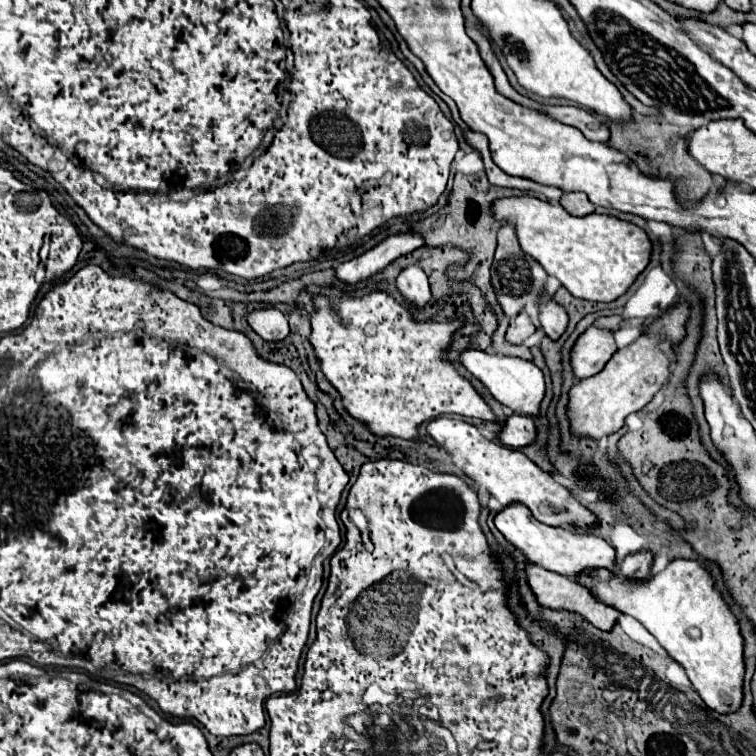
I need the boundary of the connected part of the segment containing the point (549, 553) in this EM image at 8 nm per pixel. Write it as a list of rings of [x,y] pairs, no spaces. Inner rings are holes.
[[[513,502],[507,508],[499,510],[495,514],[495,526],[517,550],[521,550],[533,564],[539,564],[545,570],[551,570],[569,578],[575,578],[585,568],[613,570],[615,550],[603,538],[597,538],[591,534],[577,534],[567,528],[539,524],[539,520],[531,516],[531,510],[519,502]]]

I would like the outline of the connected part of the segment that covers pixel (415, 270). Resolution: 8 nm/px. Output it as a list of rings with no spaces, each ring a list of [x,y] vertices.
[[[409,266],[397,276],[397,288],[401,296],[413,304],[417,310],[425,308],[425,304],[431,300],[427,274],[419,266]]]

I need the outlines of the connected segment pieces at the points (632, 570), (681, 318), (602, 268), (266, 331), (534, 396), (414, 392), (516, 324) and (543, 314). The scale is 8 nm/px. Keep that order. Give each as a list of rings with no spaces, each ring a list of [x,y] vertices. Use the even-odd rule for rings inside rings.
[[[635,552],[635,554],[625,556],[625,560],[621,564],[621,572],[625,578],[641,580],[641,578],[649,576],[651,564],[653,564],[653,556],[649,552]]]
[[[687,304],[675,306],[671,314],[661,316],[633,344],[617,350],[599,374],[579,380],[575,386],[571,386],[567,402],[567,418],[571,434],[575,438],[599,440],[603,436],[617,432],[631,412],[641,410],[653,398],[653,394],[661,388],[661,384],[669,376],[669,364],[671,364],[671,360],[661,352],[659,342],[663,338],[679,342],[685,332],[683,326],[687,322],[687,316],[689,316]]]
[[[531,194],[499,198],[491,204],[491,214],[495,220],[505,220],[515,226],[517,240],[525,254],[533,256],[549,276],[555,276],[573,296],[591,300],[591,302],[611,302],[625,294],[625,290],[635,282],[635,278],[649,264],[651,256],[651,240],[649,236],[635,224],[619,220],[607,214],[587,214],[583,218],[571,216],[559,202],[541,200]]]
[[[277,308],[253,310],[249,314],[249,326],[267,342],[283,340],[289,334],[289,322]]]
[[[467,348],[459,354],[459,362],[477,378],[481,380],[487,390],[493,394],[495,400],[501,404],[509,406],[513,412],[523,412],[527,416],[537,416],[539,404],[545,394],[545,382],[543,382],[543,372],[529,360],[517,358],[517,356],[499,356],[499,354],[489,354],[483,350]]]
[[[371,292],[371,294],[363,296],[363,298],[335,298],[335,300],[327,298],[327,296],[319,296],[319,298],[315,298],[315,306],[317,306],[317,310],[311,314],[311,338],[309,340],[311,340],[313,348],[315,348],[315,356],[321,362],[323,374],[341,392],[343,406],[347,408],[347,412],[351,416],[355,416],[357,420],[365,422],[369,426],[369,430],[375,432],[377,436],[399,436],[399,438],[405,438],[405,440],[415,440],[417,438],[417,424],[421,424],[425,420],[431,420],[431,418],[437,418],[439,414],[447,414],[447,412],[455,412],[455,414],[461,414],[461,416],[473,416],[473,418],[481,418],[481,420],[495,420],[493,412],[487,408],[485,400],[475,392],[471,382],[465,380],[463,376],[459,376],[459,372],[449,364],[449,360],[443,354],[443,350],[447,348],[447,344],[451,340],[453,330],[459,326],[457,322],[417,322],[415,324],[415,320],[409,318],[409,310],[405,306],[401,306],[395,298],[387,296],[385,292]],[[343,344],[363,344],[361,354],[365,354],[365,358],[363,358],[365,362],[361,362],[361,370],[347,372],[347,366],[343,362]]]
[[[523,310],[515,320],[511,320],[511,324],[509,324],[509,328],[507,328],[505,340],[507,340],[509,344],[521,344],[521,342],[523,342],[525,338],[529,338],[533,332],[535,332],[535,326],[533,326],[533,322],[529,320],[527,312]]]
[[[547,300],[539,312],[539,320],[547,336],[551,340],[557,340],[565,332],[569,318],[567,318],[567,312],[555,300]]]

